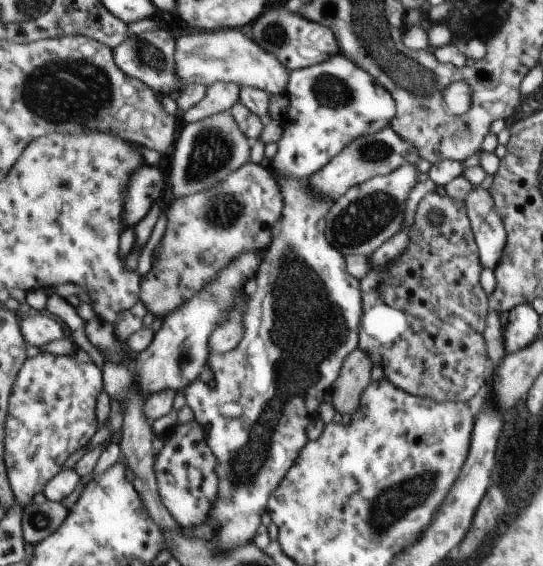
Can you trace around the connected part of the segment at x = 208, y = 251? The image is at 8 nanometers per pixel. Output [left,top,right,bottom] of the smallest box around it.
[141,162,284,320]

